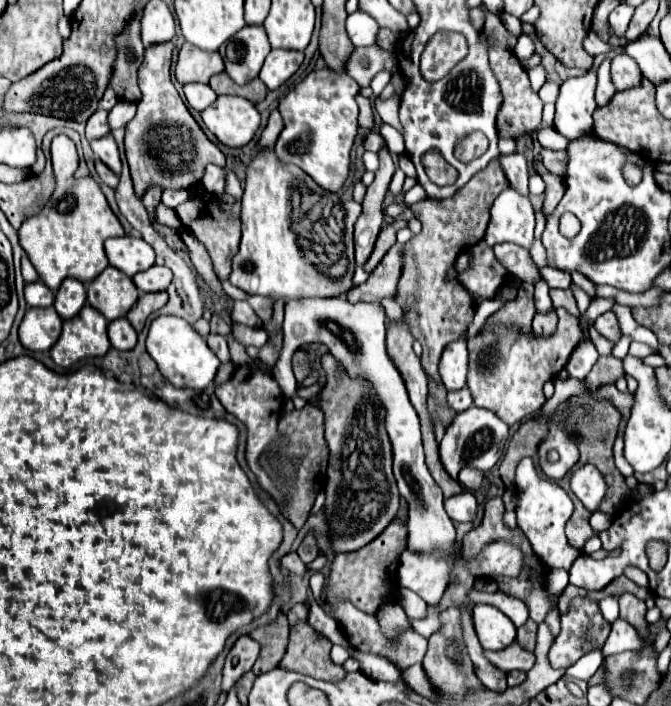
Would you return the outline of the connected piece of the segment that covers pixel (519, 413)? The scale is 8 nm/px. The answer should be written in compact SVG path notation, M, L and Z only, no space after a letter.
M564 308L556 309L558 324L550 338L528 338L518 330L508 330L498 326L496 330L482 330L478 336L468 340L470 350L470 372L468 388L478 408L492 410L508 426L536 414L546 398L542 386L546 380L556 378L556 374L566 366L572 350L582 338L580 322Z

